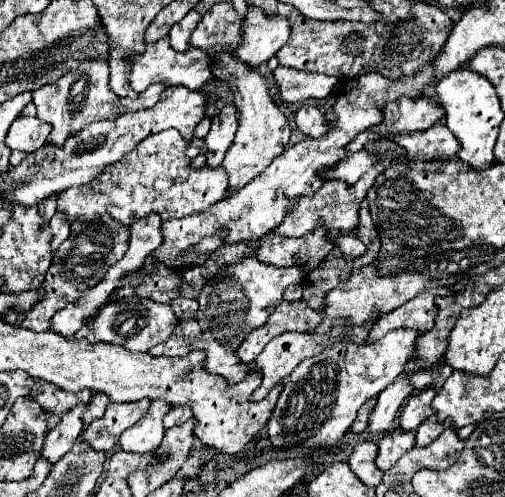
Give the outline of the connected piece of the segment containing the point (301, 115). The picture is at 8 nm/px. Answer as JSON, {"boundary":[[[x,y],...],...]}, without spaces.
{"boundary":[[[301,106],[295,112],[295,124],[305,136],[313,136],[313,138],[319,138],[329,128],[327,120],[315,106]]]}

